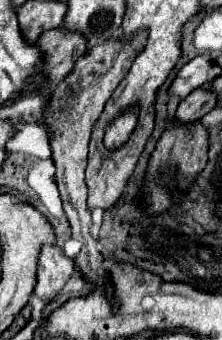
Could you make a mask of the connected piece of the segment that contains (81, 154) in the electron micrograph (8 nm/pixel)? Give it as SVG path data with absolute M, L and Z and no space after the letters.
M138 33L136 39L128 45L120 41L104 41L102 45L96 45L88 49L86 55L82 55L76 61L76 67L60 81L60 85L50 93L50 101L44 109L44 119L50 127L50 147L52 147L52 159L56 165L56 185L60 189L60 197L64 203L66 217L72 227L72 239L78 239L82 243L80 253L76 255L76 265L82 273L82 277L92 283L96 289L102 289L106 299L112 303L112 311L118 311L120 305L114 297L114 285L110 279L108 269L104 267L104 257L98 249L98 241L92 237L92 217L88 211L88 191L84 183L84 171L86 171L86 155L88 155L88 143L92 135L92 127L98 121L106 101L112 97L124 75L128 73L132 59L136 51L144 43L144 33Z

